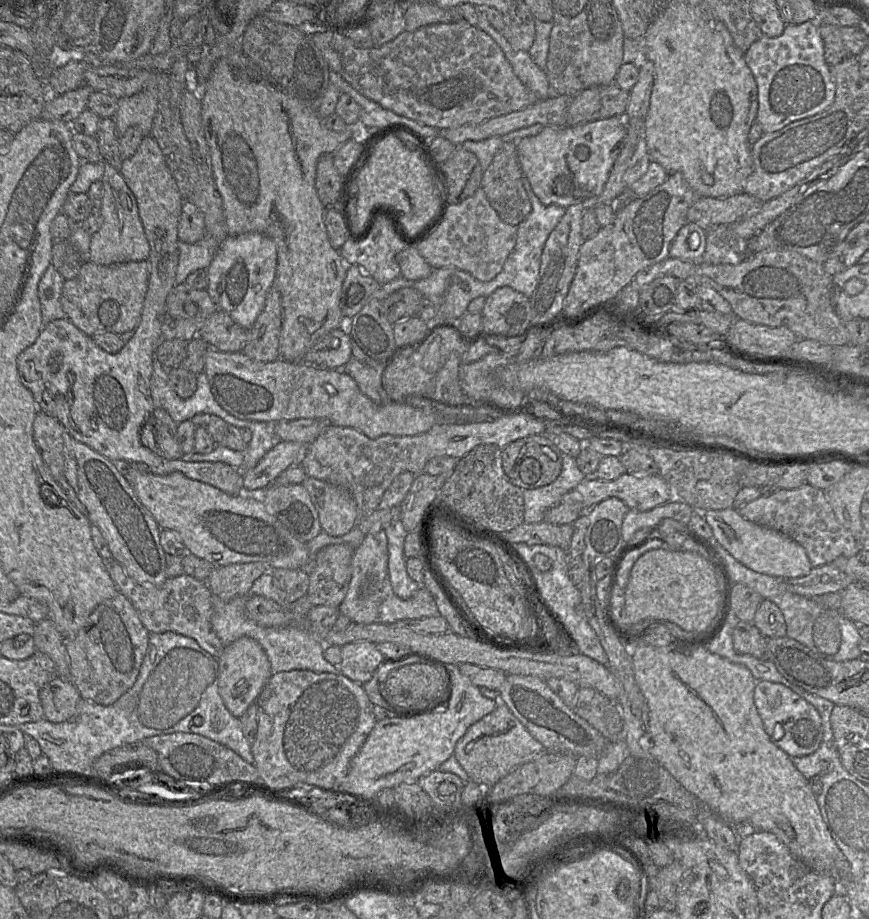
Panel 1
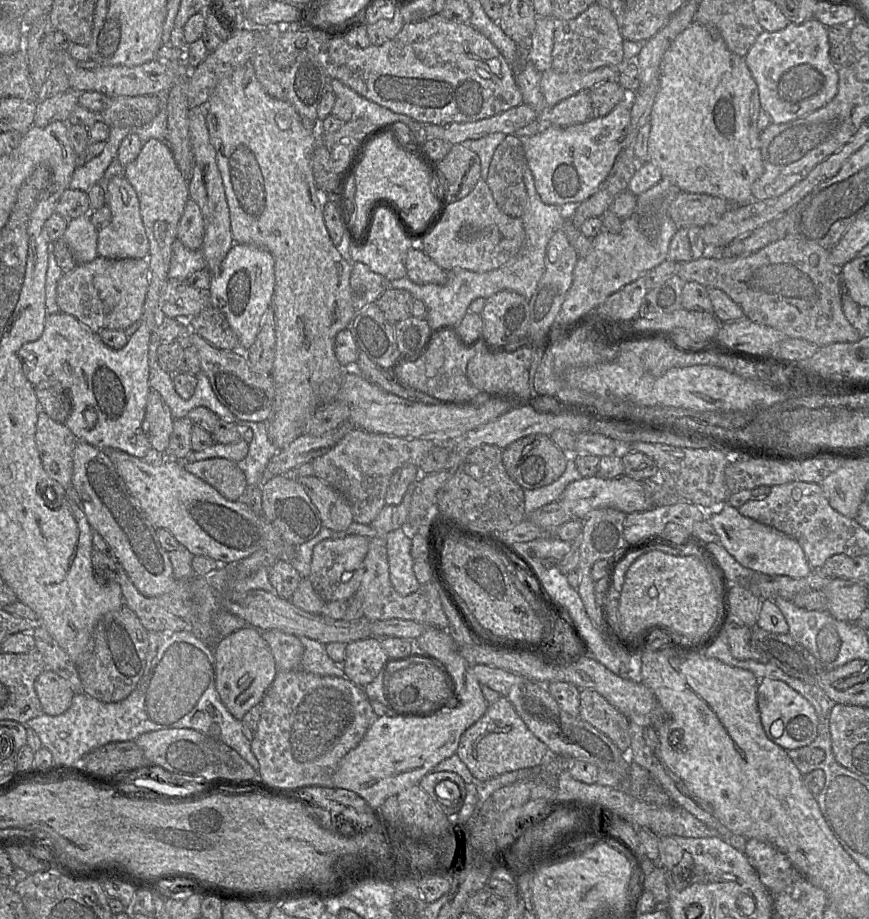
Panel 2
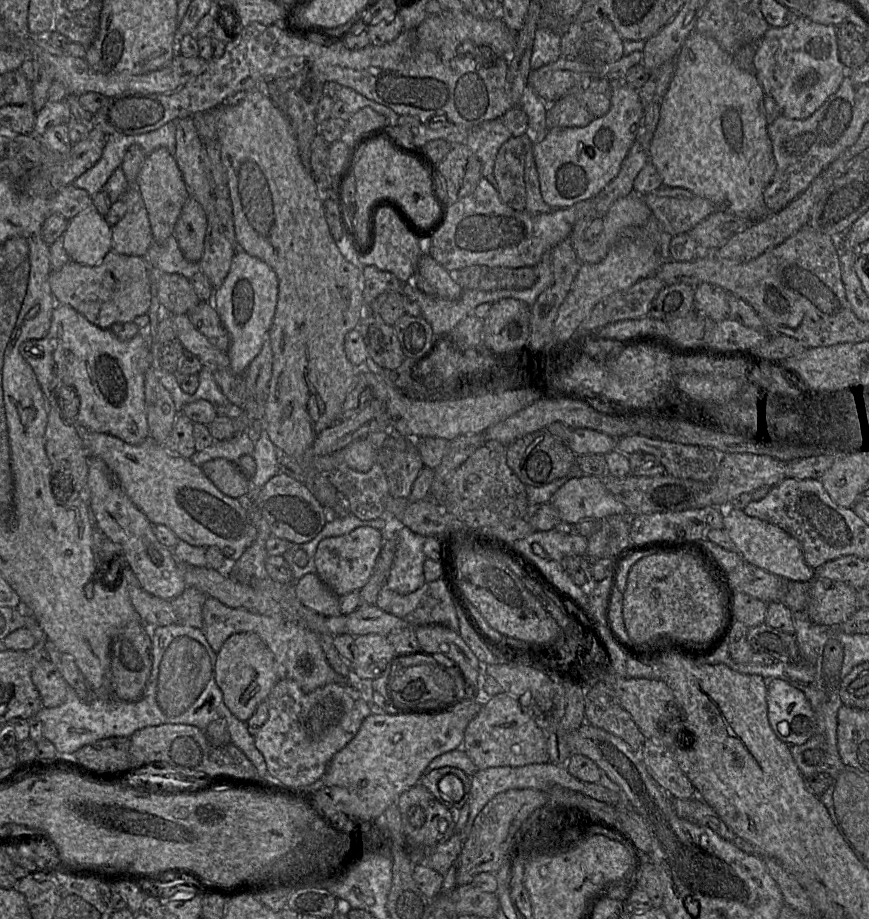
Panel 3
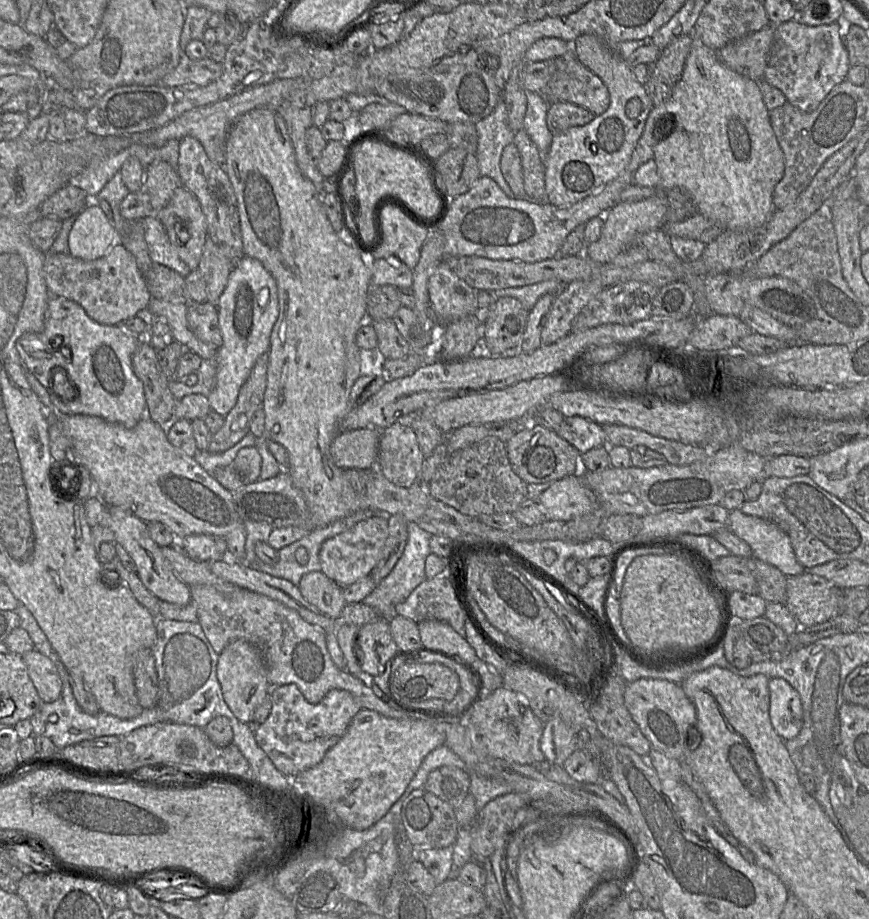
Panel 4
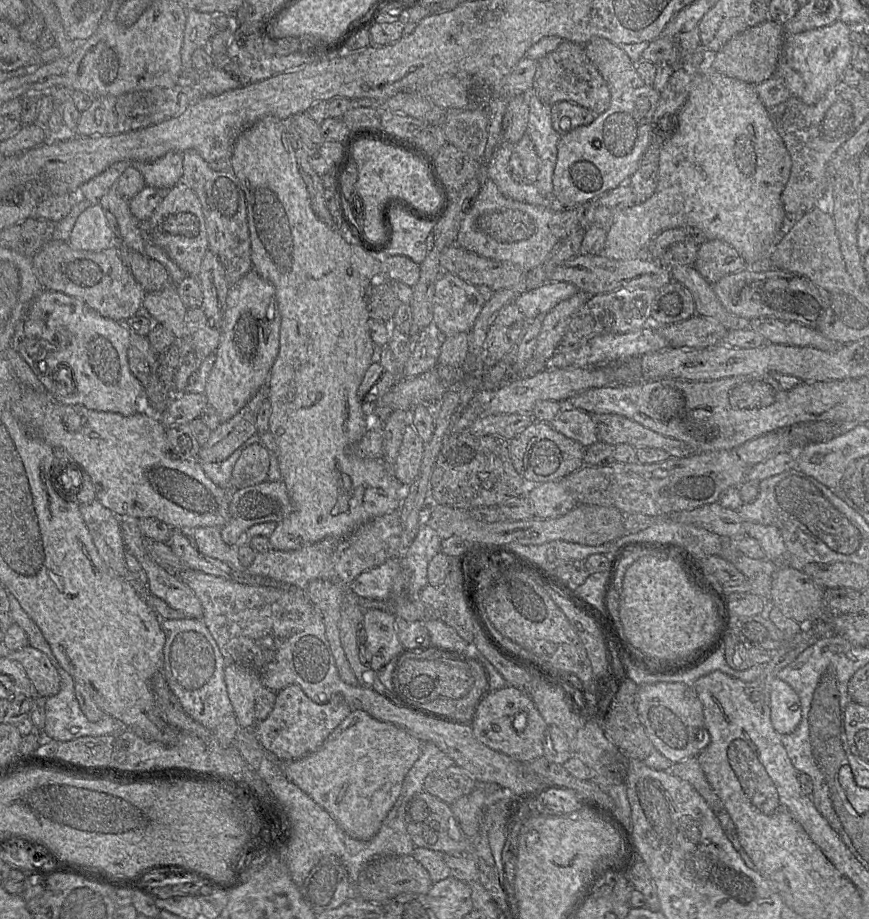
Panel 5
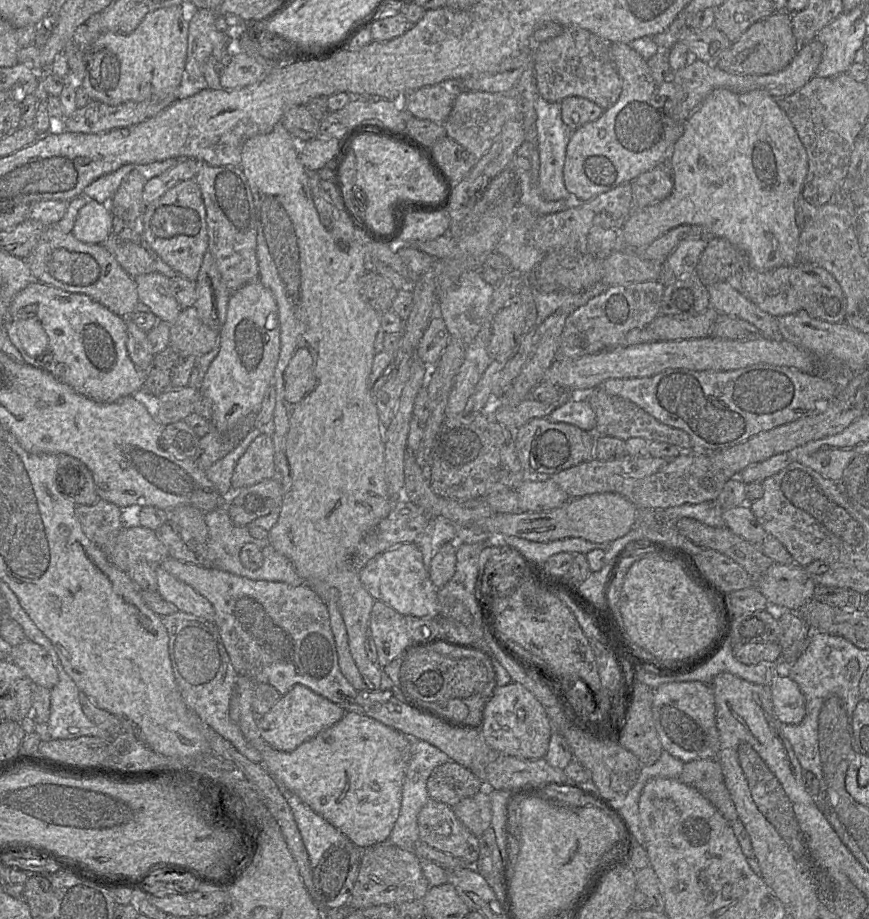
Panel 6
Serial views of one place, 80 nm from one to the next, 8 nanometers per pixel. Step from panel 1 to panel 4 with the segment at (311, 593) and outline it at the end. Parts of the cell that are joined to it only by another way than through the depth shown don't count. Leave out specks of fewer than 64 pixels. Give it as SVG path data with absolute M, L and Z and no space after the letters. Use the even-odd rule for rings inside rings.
M372 516L324 541L319 551L320 572L341 588L346 588L359 579L369 576L373 568L383 557L383 548L388 537L389 517Z

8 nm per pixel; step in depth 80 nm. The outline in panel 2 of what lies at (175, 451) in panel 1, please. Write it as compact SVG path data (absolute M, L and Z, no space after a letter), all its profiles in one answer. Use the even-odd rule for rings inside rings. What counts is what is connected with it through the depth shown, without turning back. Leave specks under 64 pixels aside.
M150 390L145 414L145 432L152 448L166 454L173 432L174 418L161 395Z

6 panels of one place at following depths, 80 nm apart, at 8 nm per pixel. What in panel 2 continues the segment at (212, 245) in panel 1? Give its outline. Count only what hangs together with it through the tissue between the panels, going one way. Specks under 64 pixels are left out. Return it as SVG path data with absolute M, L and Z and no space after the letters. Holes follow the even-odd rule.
M178 238L175 239L172 244L169 279L186 281L192 273L206 268L207 263L202 248L190 250Z

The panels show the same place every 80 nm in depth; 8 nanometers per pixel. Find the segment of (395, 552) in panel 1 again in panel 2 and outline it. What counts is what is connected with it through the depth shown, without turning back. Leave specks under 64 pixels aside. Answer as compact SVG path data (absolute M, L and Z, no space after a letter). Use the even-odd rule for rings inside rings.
M401 528L388 532L385 537L391 585L401 596L412 594L420 583L413 572L411 538Z

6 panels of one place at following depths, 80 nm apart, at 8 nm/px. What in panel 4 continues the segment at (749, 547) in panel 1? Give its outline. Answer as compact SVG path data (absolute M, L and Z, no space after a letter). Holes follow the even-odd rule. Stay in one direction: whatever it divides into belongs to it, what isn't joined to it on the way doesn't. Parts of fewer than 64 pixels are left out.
M738 508L729 511L728 529L750 546L752 557L778 568L786 577L799 575L805 571L796 559L788 534L777 524L746 515Z

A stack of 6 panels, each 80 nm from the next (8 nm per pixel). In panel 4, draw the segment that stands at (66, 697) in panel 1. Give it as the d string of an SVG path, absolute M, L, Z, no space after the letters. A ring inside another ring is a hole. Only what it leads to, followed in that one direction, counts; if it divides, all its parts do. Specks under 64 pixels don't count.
M35 649L23 654L22 658L43 703L56 701L62 692L62 680L54 663Z

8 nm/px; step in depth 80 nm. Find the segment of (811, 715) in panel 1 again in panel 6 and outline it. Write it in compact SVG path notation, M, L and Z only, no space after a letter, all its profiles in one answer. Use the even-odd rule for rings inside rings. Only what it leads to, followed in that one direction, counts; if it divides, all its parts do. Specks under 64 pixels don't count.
M783 660L771 665L771 696L773 711L780 723L798 724L805 716L805 700L798 685L788 676L788 666Z

